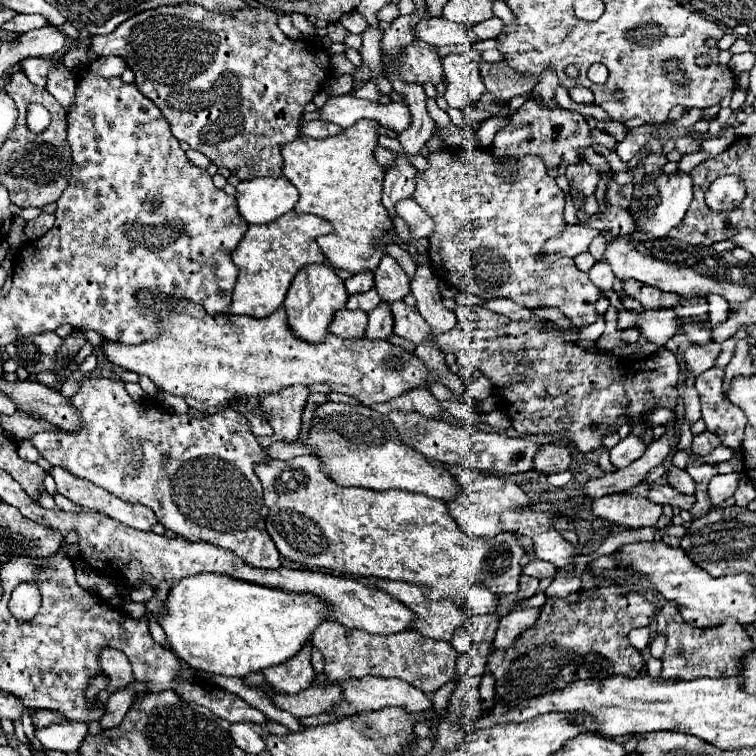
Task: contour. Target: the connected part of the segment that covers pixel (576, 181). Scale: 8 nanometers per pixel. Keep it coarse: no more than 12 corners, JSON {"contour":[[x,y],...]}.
{"contour":[[568,166],[566,178],[586,198],[596,192],[598,170]]}

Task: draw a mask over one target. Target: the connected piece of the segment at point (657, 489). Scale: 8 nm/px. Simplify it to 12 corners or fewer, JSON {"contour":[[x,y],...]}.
{"contour":[[650,482],[648,498],[690,510],[694,496],[680,494],[672,486]]}

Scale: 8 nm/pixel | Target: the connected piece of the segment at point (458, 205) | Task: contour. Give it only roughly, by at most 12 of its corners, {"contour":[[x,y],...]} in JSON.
{"contour":[[444,150],[414,200],[430,262],[480,298],[596,320],[600,290],[546,262],[566,196],[542,156]]}

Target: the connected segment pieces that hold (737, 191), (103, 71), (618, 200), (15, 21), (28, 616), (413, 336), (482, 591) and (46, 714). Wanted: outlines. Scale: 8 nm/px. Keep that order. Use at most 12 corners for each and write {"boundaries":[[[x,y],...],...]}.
{"boundaries":[[[718,176],[706,190],[706,204],[732,211],[745,196],[740,176]],[[118,56],[94,60],[88,70],[102,78],[120,76],[126,64]],[[608,182],[608,202],[612,206],[628,208],[632,198],[632,184],[618,186]],[[16,14],[2,30],[24,34],[32,28],[44,28],[44,16]],[[20,584],[10,598],[10,612],[28,622],[40,608],[36,584]],[[390,302],[394,334],[414,344],[430,338],[430,326],[414,306]],[[480,582],[468,590],[468,606],[474,614],[490,612],[498,596]],[[38,710],[32,716],[36,728],[64,720],[58,712]]]}

